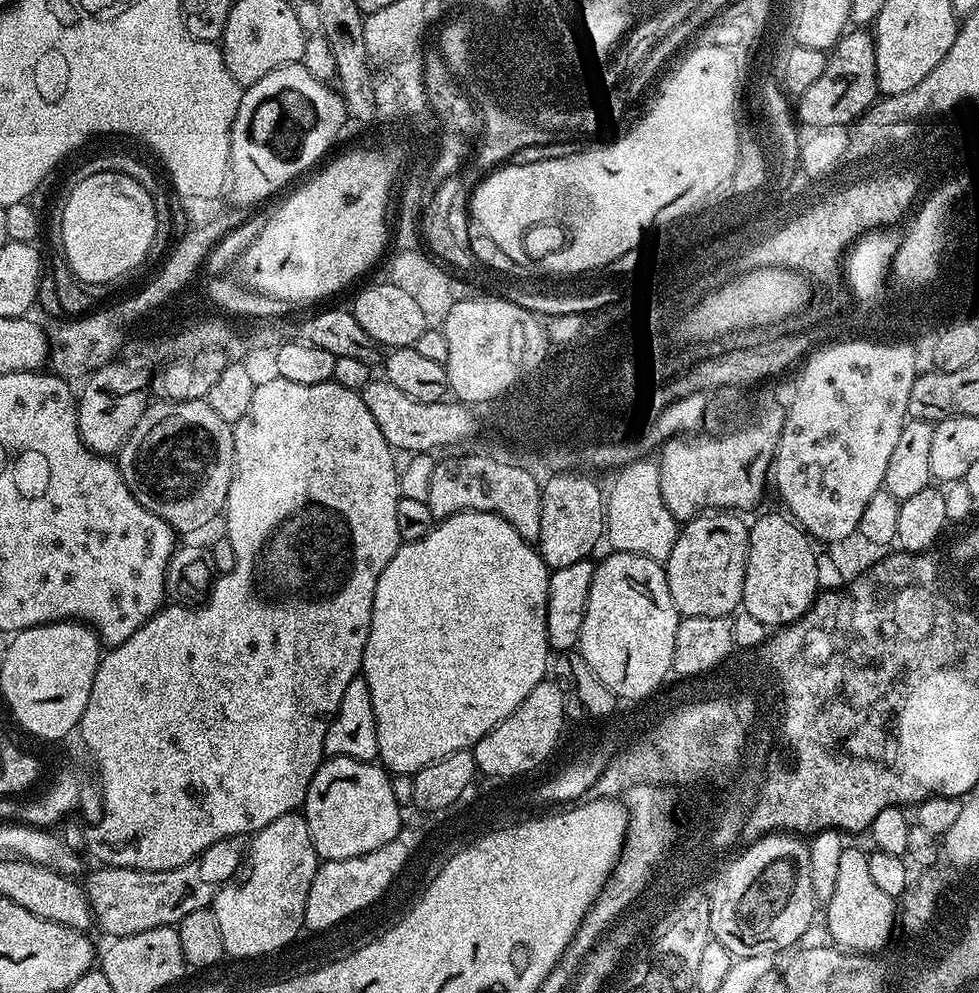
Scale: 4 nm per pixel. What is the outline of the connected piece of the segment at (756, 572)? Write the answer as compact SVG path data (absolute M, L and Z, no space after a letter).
M780 512L758 517L748 529L742 608L765 626L783 626L802 618L818 595L817 549L812 549L813 541L799 524Z

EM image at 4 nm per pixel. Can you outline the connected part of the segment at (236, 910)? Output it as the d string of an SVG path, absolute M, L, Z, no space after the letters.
M287 812L255 833L246 853L246 866L220 886L210 905L214 918L218 918L225 953L248 960L251 956L268 958L279 953L279 948L287 949L304 928L306 898L317 867L318 857L303 815Z

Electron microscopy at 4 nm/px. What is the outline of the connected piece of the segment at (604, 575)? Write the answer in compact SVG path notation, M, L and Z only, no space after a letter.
M612 550L609 553L601 564L595 565L592 573L578 651L586 658L590 670L594 670L600 681L621 701L644 700L672 672L674 634L678 634L682 617L671 598L665 565L661 561L629 552Z

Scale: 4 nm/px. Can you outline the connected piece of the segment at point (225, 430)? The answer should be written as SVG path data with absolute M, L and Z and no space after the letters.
M164 398L161 401L161 404L149 403L148 409L126 438L118 453L118 467L130 494L134 494L134 498L138 498L146 510L165 520L173 532L200 532L224 511L234 474L233 425L222 422L222 417L215 410L210 410L207 399Z

